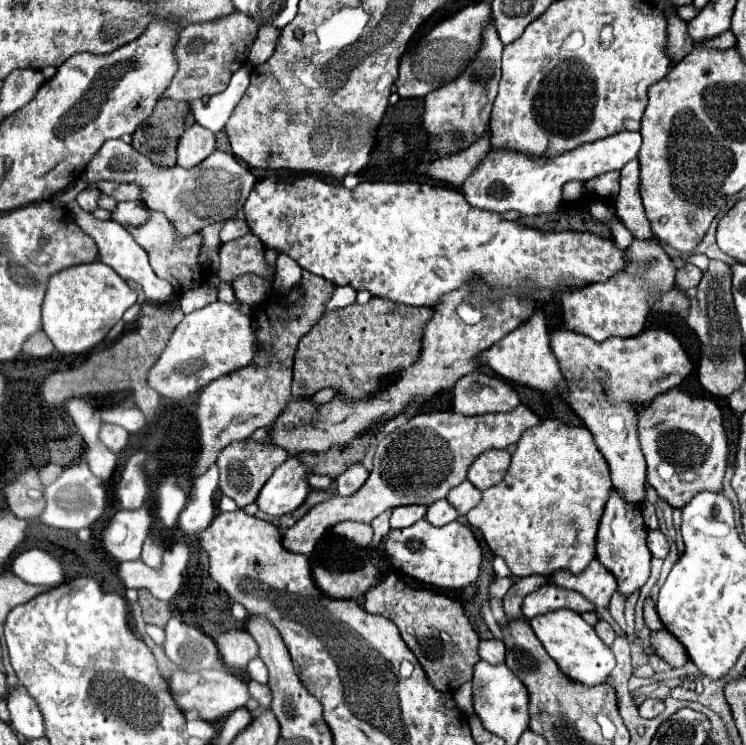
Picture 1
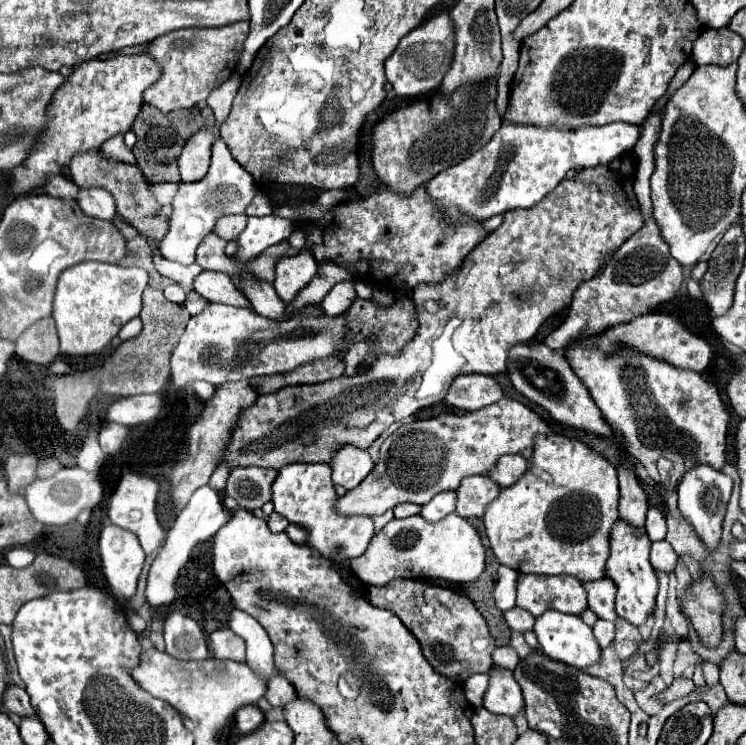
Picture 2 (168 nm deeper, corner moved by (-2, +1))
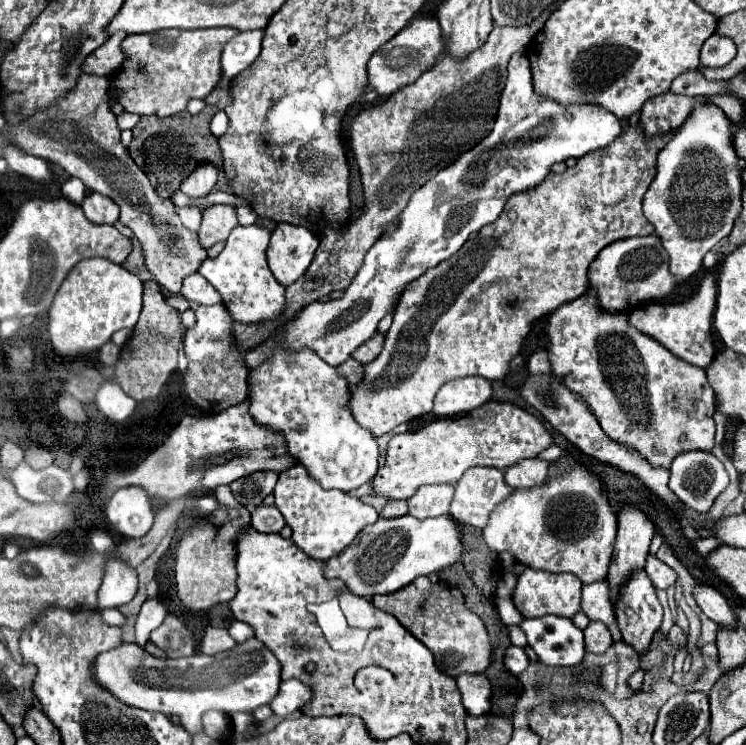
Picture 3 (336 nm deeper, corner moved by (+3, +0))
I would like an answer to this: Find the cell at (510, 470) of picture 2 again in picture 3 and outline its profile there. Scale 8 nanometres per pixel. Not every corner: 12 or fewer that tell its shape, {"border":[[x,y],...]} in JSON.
{"border":[[526,458],[504,470],[512,488],[538,486],[548,462]]}

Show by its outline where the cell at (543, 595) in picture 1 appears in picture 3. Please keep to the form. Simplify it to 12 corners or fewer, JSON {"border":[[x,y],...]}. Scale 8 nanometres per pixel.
{"border":[[526,568],[512,600],[524,618],[580,610],[574,574]]}

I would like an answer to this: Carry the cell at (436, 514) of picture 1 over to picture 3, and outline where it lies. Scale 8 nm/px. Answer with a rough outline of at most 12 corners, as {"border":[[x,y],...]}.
{"border":[[422,486],[408,508],[414,518],[444,516],[454,486]]}

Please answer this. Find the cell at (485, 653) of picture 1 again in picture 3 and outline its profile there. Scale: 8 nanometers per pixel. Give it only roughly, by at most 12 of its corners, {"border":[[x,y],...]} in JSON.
{"border":[[508,646],[504,666],[520,674],[528,666],[528,656],[518,646]]}

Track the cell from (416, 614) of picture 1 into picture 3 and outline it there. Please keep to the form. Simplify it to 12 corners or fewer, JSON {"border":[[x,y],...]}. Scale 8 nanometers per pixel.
{"border":[[422,576],[372,604],[456,678],[490,666],[488,630],[458,588]]}

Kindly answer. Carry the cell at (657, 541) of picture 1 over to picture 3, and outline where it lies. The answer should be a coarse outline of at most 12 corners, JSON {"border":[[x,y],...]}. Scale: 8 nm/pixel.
{"border":[[654,554],[646,558],[646,574],[656,588],[676,582],[676,572]]}

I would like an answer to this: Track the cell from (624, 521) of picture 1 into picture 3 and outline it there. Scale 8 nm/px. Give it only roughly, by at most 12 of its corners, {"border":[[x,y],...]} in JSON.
{"border":[[644,570],[614,610],[622,640],[642,652],[662,624]]}

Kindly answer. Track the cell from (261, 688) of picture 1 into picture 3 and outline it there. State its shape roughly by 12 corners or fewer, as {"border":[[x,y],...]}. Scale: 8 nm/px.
{"border":[[292,678],[270,702],[284,718],[310,700],[310,688]]}

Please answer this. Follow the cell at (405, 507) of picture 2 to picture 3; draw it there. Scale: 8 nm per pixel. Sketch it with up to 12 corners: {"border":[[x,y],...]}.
{"border":[[390,500],[382,518],[400,518],[408,514],[404,500]]}

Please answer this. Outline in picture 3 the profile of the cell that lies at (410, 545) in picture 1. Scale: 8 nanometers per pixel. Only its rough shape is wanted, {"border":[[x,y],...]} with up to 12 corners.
{"border":[[450,516],[366,526],[326,562],[352,594],[390,594],[464,560]]}

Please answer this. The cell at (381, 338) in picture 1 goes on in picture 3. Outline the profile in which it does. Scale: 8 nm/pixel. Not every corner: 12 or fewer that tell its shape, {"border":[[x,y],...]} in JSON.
{"border":[[352,358],[336,370],[352,386],[364,374],[364,366]]}

